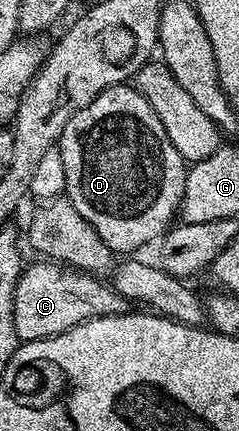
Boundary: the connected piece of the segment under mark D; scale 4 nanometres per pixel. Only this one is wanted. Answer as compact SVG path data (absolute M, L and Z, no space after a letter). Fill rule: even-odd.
M128 83L116 84L100 92L90 104L83 106L83 110L74 114L67 126L63 126L59 147L68 200L79 214L83 214L83 218L87 218L87 222L91 222L99 238L103 238L113 253L136 253L133 252L136 248L152 240L160 241L170 231L185 193L187 161L175 146L171 146L171 138L167 138L159 114L151 110L151 102L147 102L136 87Z

